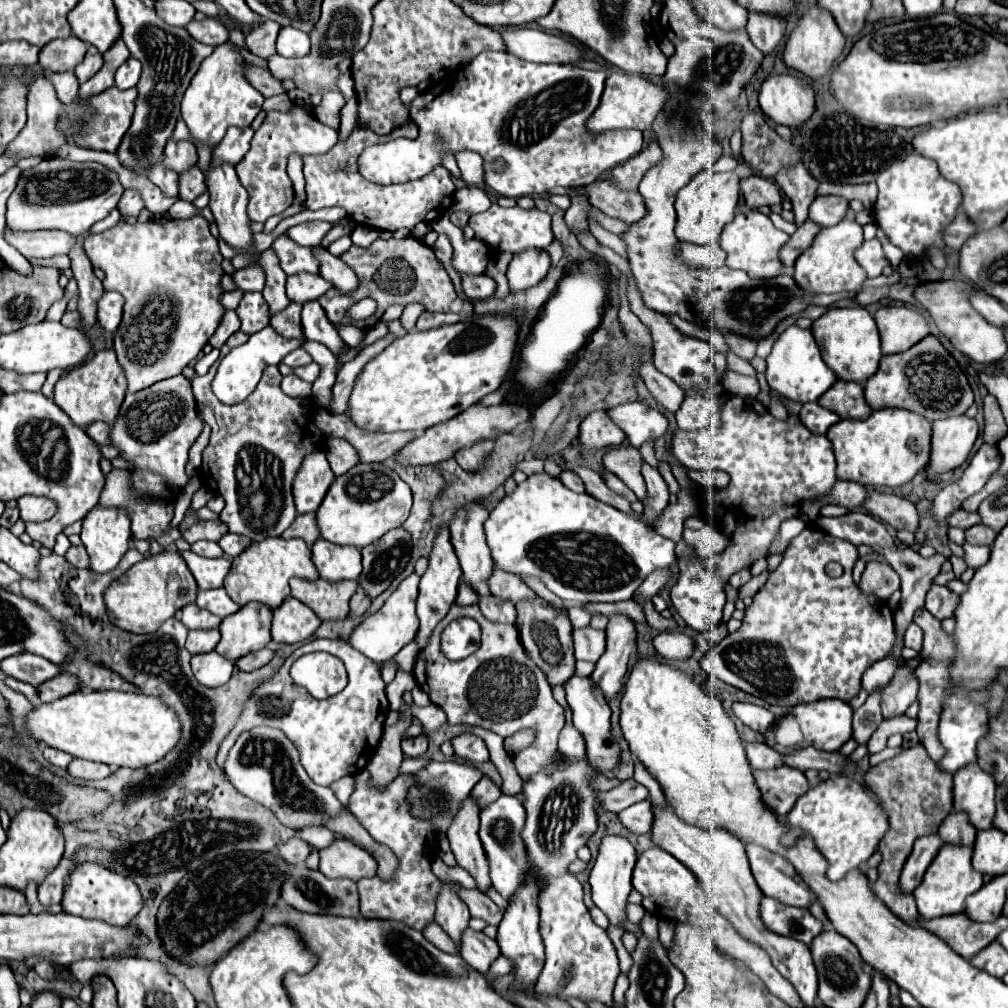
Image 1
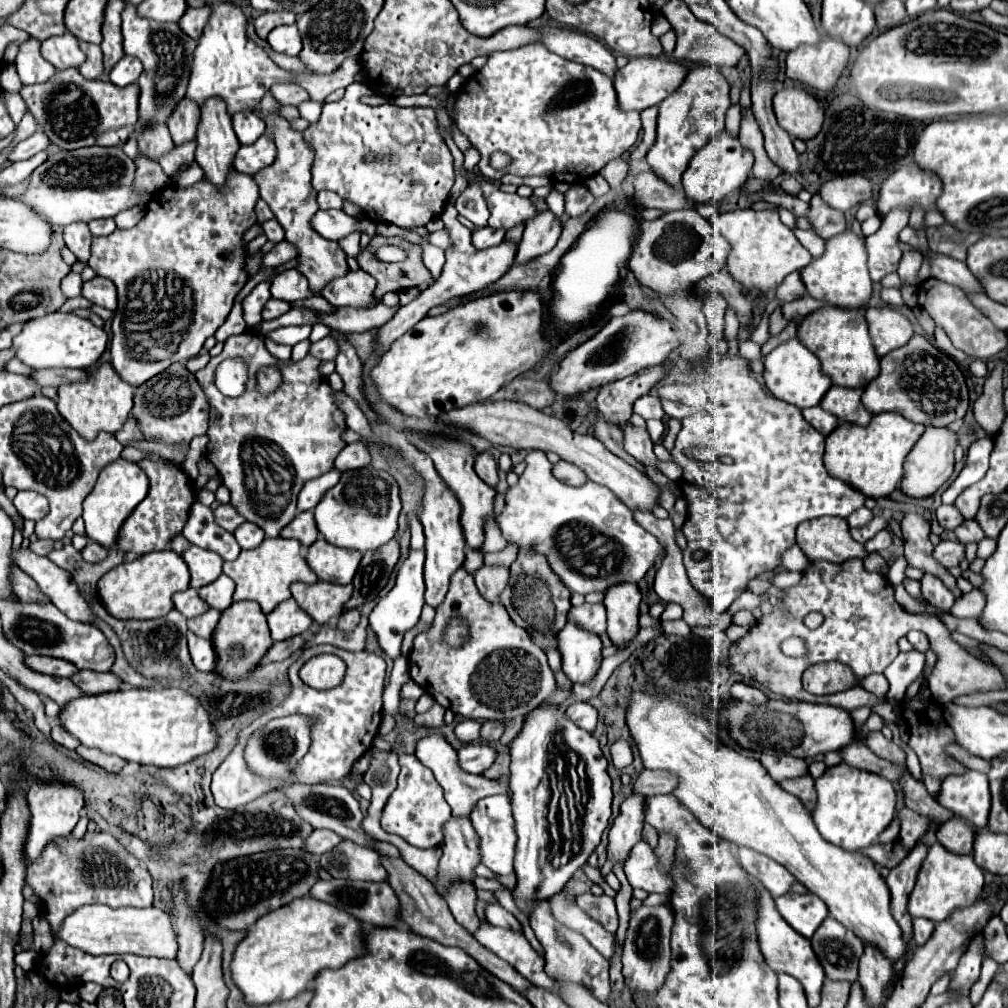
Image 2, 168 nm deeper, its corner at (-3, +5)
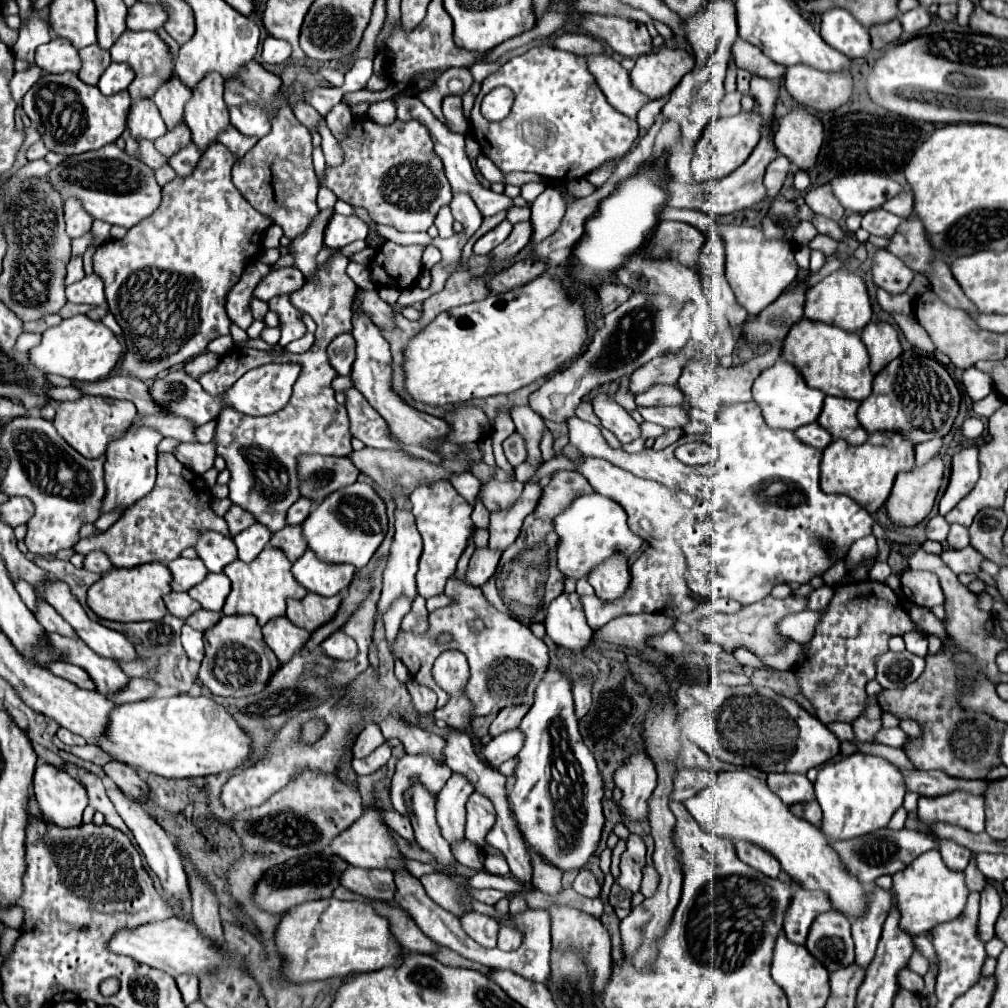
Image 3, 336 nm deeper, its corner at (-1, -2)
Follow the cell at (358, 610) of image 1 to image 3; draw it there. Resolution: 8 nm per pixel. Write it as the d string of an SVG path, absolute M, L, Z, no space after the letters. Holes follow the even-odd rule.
M341 630L333 632L327 640L323 640L323 650L329 658L335 660L351 660L357 656L357 644L353 638L349 638L347 634L343 634Z

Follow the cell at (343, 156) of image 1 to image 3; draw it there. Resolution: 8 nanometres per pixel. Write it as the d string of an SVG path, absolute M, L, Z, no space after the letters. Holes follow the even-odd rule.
M373 120L353 122L349 138L341 142L341 148L345 152L345 162L337 168L327 168L327 176L321 180L321 184L333 190L337 198L367 208L377 224L393 226L399 232L427 232L439 208L451 202L451 186L447 182L443 162L433 152L433 142L427 128L417 120L395 120L389 126L377 124Z

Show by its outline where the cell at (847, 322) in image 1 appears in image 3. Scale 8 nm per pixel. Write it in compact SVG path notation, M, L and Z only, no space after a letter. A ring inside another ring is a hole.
M803 318L791 326L789 334L785 336L781 356L787 358L787 362L795 362L795 366L799 366L807 386L817 388L829 396L863 402L871 394L873 374L869 370L869 356L859 334L845 332L833 324L811 322Z

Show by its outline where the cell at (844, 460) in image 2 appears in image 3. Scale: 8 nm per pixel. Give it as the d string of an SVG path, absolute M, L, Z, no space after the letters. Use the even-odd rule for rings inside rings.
M875 432L863 446L849 446L845 440L833 440L825 448L825 458L821 460L821 490L825 494L847 494L869 514L875 514L889 498L895 476L903 470L911 470L913 464L913 444L901 434Z

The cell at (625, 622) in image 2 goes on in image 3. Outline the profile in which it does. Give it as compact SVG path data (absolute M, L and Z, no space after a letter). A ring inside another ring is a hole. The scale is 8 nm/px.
M613 554L611 558L607 558L607 562L603 562L603 566L591 570L587 580L595 588L595 594L599 598L603 600L621 598L631 580L629 560L623 558L623 554Z

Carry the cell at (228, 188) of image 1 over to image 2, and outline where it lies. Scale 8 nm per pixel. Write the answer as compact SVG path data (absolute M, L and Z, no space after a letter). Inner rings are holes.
M209 99L205 107L201 107L201 125L197 129L195 141L197 141L197 151L195 151L197 165L205 171L205 179L221 189L227 183L229 173L233 171L233 159L237 155L237 149L241 147L231 125L231 117L227 115L225 103L221 99Z

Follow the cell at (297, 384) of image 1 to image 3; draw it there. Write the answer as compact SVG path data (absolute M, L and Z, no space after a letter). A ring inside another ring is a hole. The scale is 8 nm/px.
M307 332L303 338L293 340L293 342L291 342L291 344L287 344L285 348L287 348L287 350L291 350L291 352L305 352L311 344L313 344L313 334L311 334L311 332Z

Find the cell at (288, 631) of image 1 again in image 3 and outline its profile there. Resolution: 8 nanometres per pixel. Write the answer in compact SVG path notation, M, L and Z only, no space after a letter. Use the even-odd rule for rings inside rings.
M281 616L273 618L263 626L263 638L265 644L275 652L279 662L285 664L307 644L311 634L303 628L297 628L285 616Z

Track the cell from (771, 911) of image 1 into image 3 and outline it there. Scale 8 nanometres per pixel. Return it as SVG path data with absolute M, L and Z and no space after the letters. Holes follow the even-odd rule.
M797 888L791 900L791 906L785 914L785 936L793 944L805 944L807 932L811 928L811 922L817 914L831 910L831 900L827 900L827 894L817 890L803 890Z

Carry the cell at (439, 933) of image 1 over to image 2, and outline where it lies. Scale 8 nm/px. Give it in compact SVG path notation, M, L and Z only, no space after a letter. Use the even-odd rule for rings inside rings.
M381 857L381 865L383 865L385 871L387 871L387 883L393 887L393 891L397 891L397 897L399 897L399 901L401 901L401 919L403 919L403 923L405 923L411 931L415 931L415 933L419 933L419 935L423 935L423 937L429 937L429 939L433 939L433 941L439 941L441 945L461 947L461 949L463 949L465 953L469 953L483 969L487 969L489 973L493 973L497 979L505 981L507 985L511 985L511 987L513 987L515 991L519 991L519 993L525 993L527 989L533 987L533 985L531 985L521 973L517 973L509 963L505 963L503 959L499 959L495 953L487 951L481 943L477 943L477 939L475 939L469 931L465 931L461 925L455 923L455 919L453 919L453 915L451 915L445 899L441 899L441 895L435 893L435 889L433 889L433 885L431 885L429 879L425 879L421 873L417 873L413 867L409 867L401 857Z

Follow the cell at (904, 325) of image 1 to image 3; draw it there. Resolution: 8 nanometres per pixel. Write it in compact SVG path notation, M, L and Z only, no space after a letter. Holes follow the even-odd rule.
M887 322L867 324L861 332L861 340L869 352L869 368L873 374L883 370L883 366L887 366L903 352L897 330Z

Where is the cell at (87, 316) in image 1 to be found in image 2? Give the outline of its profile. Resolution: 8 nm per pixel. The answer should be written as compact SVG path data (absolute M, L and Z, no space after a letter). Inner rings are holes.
M71 223L63 231L65 245L75 253L77 261L81 261L81 263L89 261L89 255L91 255L91 237L93 235L91 235L87 223Z

